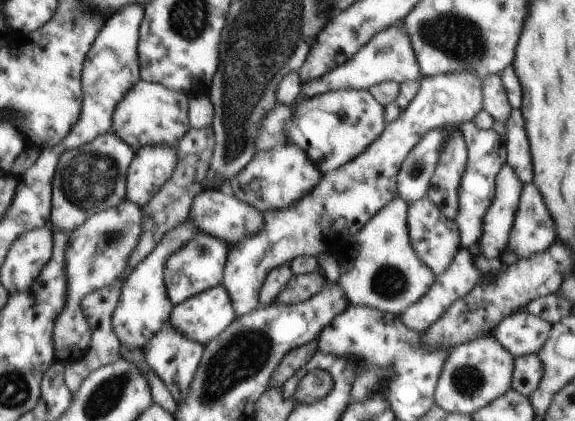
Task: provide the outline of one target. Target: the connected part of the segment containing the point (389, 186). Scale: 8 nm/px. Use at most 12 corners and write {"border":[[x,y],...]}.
{"border":[[474,72],[423,77],[400,118],[230,246],[236,318],[268,273],[318,257],[398,197],[408,152],[483,109]]}

